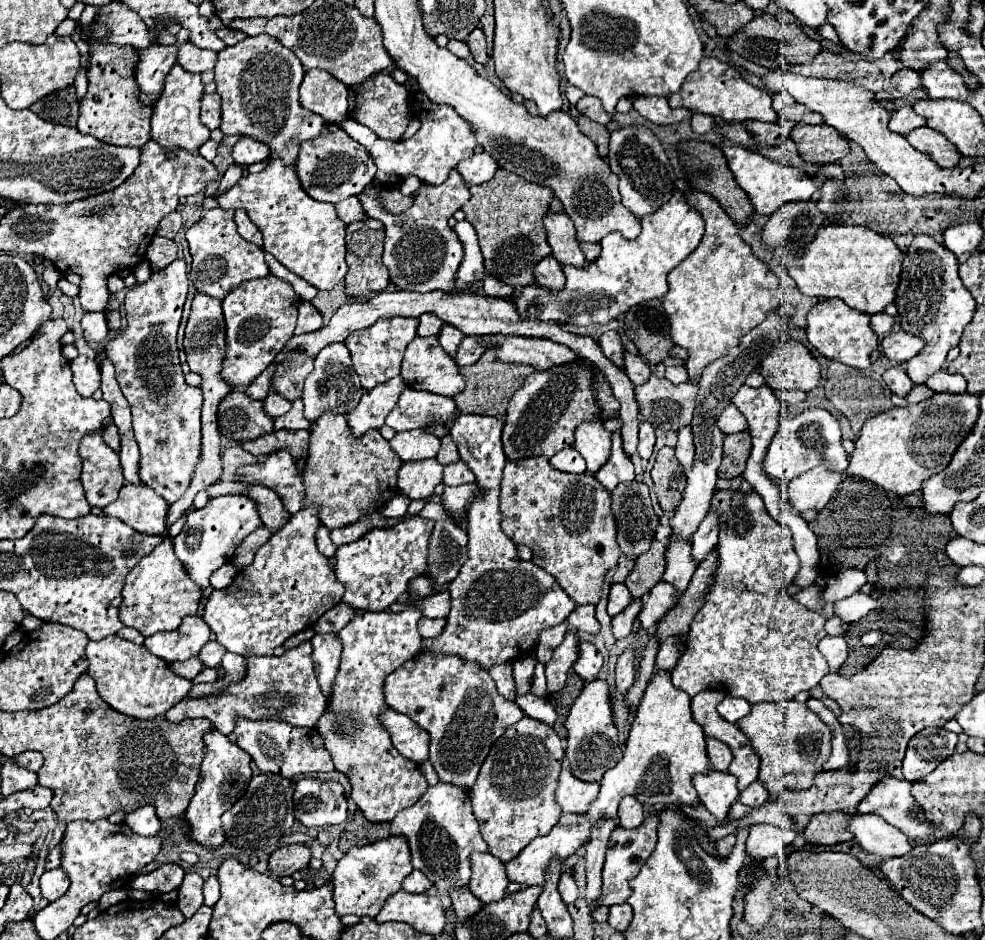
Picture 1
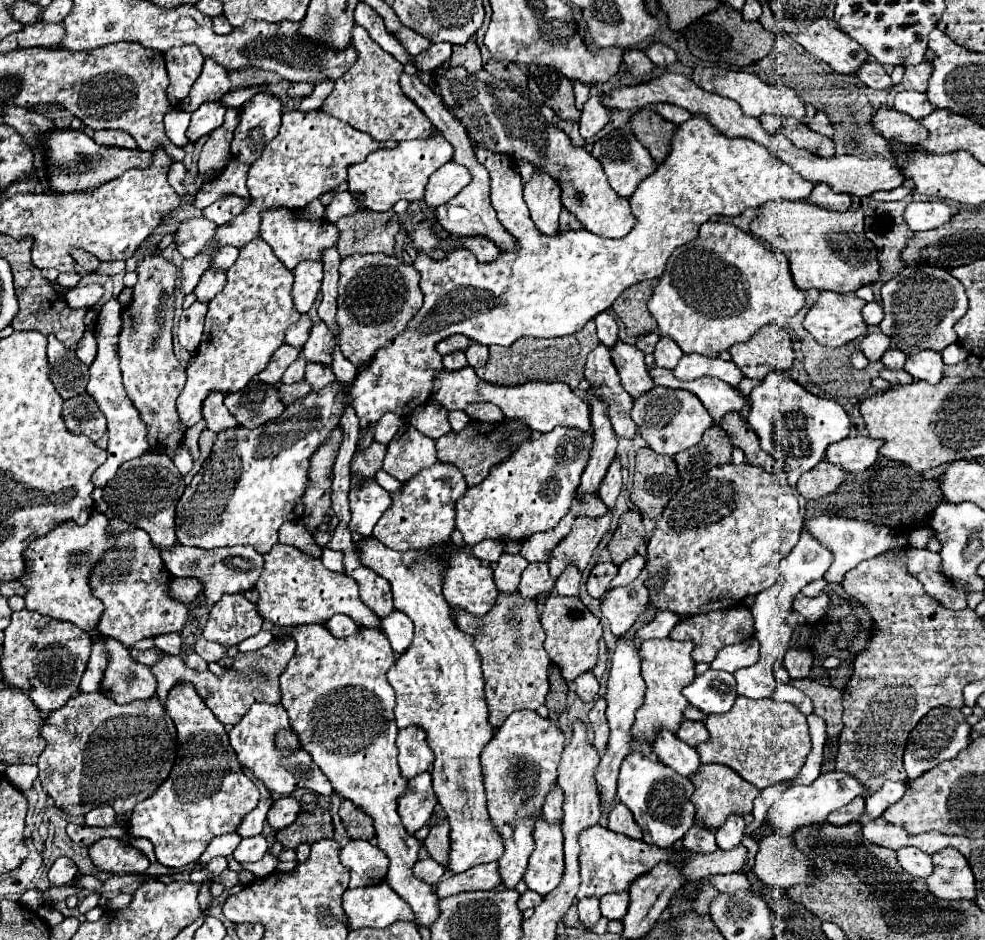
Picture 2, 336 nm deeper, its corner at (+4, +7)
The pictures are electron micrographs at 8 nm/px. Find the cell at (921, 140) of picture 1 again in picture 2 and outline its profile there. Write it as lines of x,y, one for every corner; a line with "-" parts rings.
879,109
873,117
873,127
885,139
905,145
919,145
929,137
929,131
919,121
893,109

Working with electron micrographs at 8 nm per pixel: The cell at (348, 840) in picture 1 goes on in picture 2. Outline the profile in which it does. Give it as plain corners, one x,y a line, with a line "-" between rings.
351,801
341,803
339,817
341,817
341,823
351,839
371,841
375,837
375,829
373,829
371,819
367,815
363,815
363,811
359,811
359,807
355,807

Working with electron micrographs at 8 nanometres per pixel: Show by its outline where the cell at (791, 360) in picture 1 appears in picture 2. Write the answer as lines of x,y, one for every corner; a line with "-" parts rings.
765,325
753,335
751,341
739,343
729,349
731,361
749,379
763,381
769,371
785,371
793,365
791,335
777,325

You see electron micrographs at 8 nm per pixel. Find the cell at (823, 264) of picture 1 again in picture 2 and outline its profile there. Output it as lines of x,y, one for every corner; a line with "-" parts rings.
775,201
759,207
759,215
751,223
751,233
767,241
789,261
793,281
799,289
851,293
877,283
881,277
877,247
865,237
863,211
837,213
807,201

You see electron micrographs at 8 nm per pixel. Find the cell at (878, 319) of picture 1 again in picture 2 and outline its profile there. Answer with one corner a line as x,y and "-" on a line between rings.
867,303
863,307
863,319
867,325
879,325
883,321
883,307
879,303

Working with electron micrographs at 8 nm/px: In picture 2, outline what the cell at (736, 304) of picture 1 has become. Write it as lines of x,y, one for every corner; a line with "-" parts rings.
707,221
701,225
697,239
673,251
647,307
659,325
659,335
671,337
685,355
701,353
705,357
719,357
721,351
727,351
735,343
749,341
763,325
795,315
803,303
803,291
795,287
783,255
767,249
733,223

